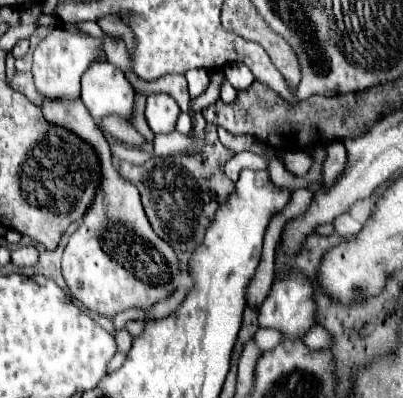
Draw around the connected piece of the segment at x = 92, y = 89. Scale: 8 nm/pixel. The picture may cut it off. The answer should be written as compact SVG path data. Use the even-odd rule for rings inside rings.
M95 60L81 78L81 100L97 124L109 114L131 120L133 98L133 86L123 72L107 60Z

